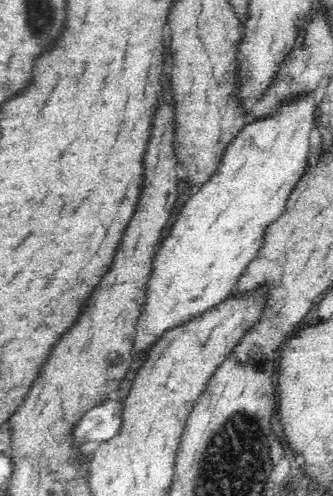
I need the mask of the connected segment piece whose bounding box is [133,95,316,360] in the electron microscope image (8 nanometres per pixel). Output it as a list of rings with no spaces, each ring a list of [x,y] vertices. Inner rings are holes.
[[[308,95],[289,107],[284,107],[276,117],[246,125],[244,132],[234,139],[226,151],[222,168],[216,171],[202,188],[190,194],[168,236],[156,245],[151,262],[146,304],[137,324],[134,352],[142,352],[146,354],[147,360],[150,360],[153,348],[170,331],[193,323],[230,297],[234,282],[262,244],[262,234],[267,224],[282,212],[287,193],[298,180],[298,174],[305,168],[304,164],[310,154],[308,138],[312,127],[315,126],[315,103],[312,101],[312,95]]]

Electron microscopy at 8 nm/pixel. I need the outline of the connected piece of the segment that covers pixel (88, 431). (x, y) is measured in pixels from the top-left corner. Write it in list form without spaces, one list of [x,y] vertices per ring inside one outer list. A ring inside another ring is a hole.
[[[116,396],[89,410],[77,424],[77,436],[82,442],[106,442],[122,432],[125,419],[125,403]]]

